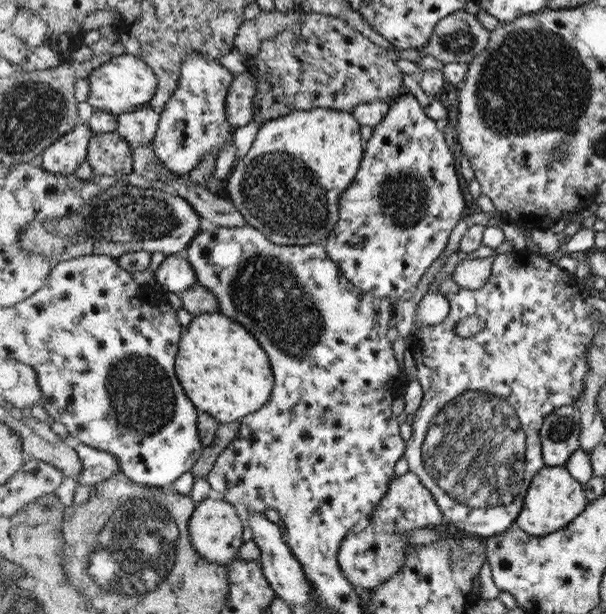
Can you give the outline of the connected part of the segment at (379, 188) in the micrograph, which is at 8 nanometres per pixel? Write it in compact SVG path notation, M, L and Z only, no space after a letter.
M403 92L399 99L391 104L391 108L389 108L383 121L379 121L379 124L373 128L373 136L367 142L366 155L362 160L362 168L358 169L358 174L350 185L351 190L347 190L347 194L343 194L343 202L339 202L338 205L338 222L323 242L323 245L327 245L327 254L331 254L331 258L335 258L335 262L339 262L339 266L343 266L342 273L347 274L347 278L351 278L351 282L355 282L355 286L363 285L363 292L375 294L375 298L391 300L405 297L421 280L430 264L433 264L433 261L444 251L451 231L461 220L463 210L465 210L465 198L463 198L463 192L459 186L459 176L455 170L455 158L453 158L451 150L447 148L441 130L435 126L435 122L429 116L425 116L421 104L415 100L415 96L411 92Z

